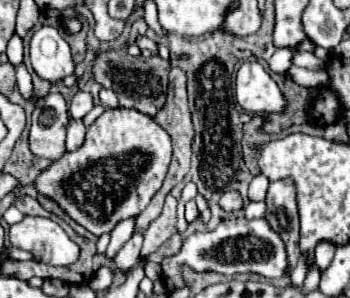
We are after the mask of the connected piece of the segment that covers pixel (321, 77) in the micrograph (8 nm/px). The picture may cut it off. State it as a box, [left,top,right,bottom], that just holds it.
[288,62,329,89]

